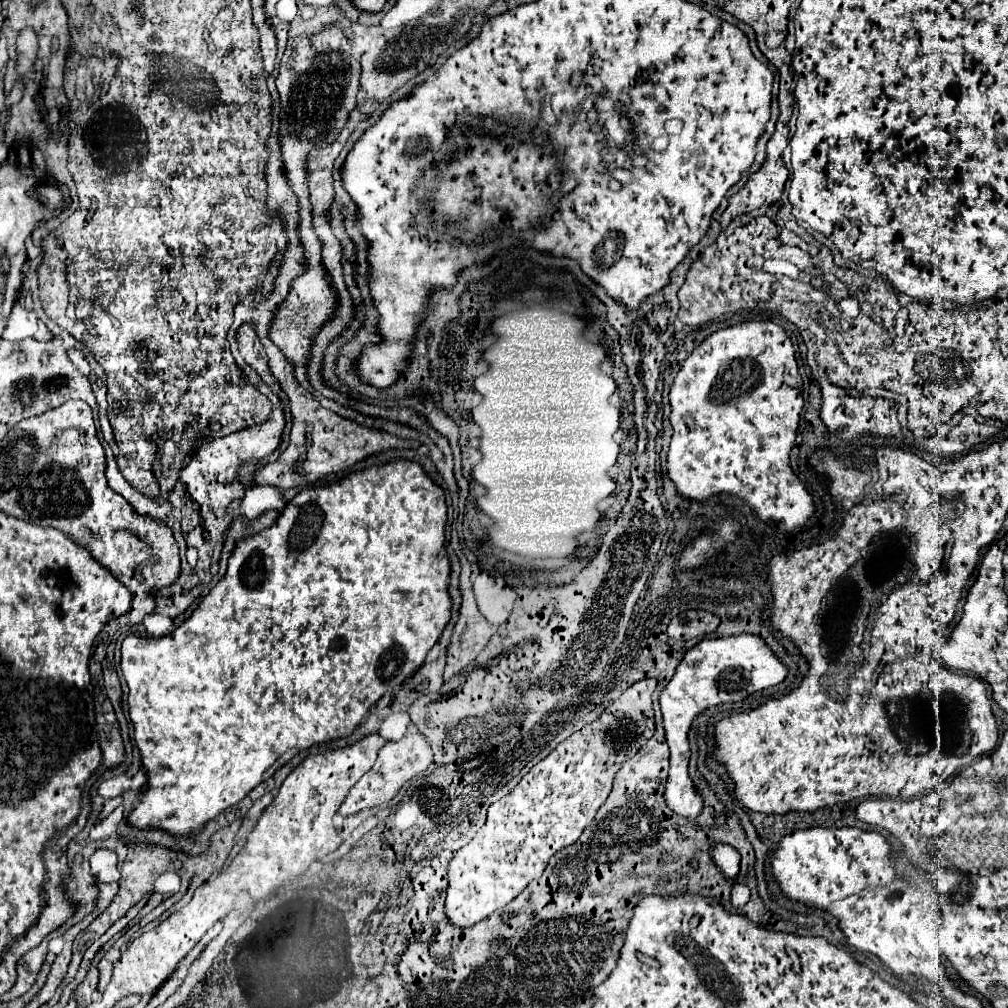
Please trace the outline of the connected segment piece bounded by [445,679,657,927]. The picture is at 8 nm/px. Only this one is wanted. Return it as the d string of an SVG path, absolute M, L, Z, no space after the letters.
M643 679L631 685L601 717L561 741L509 795L489 807L487 823L449 863L445 911L455 925L467 927L503 909L531 881L543 875L557 851L579 839L583 829L595 819L597 809L605 803L621 763L651 739L655 731L651 693L655 687L657 679Z

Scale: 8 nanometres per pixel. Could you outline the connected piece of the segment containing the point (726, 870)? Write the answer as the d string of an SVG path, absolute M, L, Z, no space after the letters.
M727 843L711 845L711 859L727 881L735 881L739 875L739 853Z

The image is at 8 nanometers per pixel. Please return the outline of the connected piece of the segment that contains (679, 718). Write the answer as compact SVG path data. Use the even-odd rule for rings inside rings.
M731 635L731 637L721 637L721 639L703 639L685 653L683 661L677 665L675 675L665 685L659 697L665 739L667 739L669 753L671 753L669 757L671 767L669 767L669 777L667 777L663 797L665 797L667 807L675 815L685 817L685 819L695 819L703 809L703 801L697 795L687 775L689 753L691 753L687 731L689 731L693 717L713 705L735 703L755 691L773 687L781 683L785 675L787 675L785 665L773 655L773 651L765 645L765 641L759 635Z

